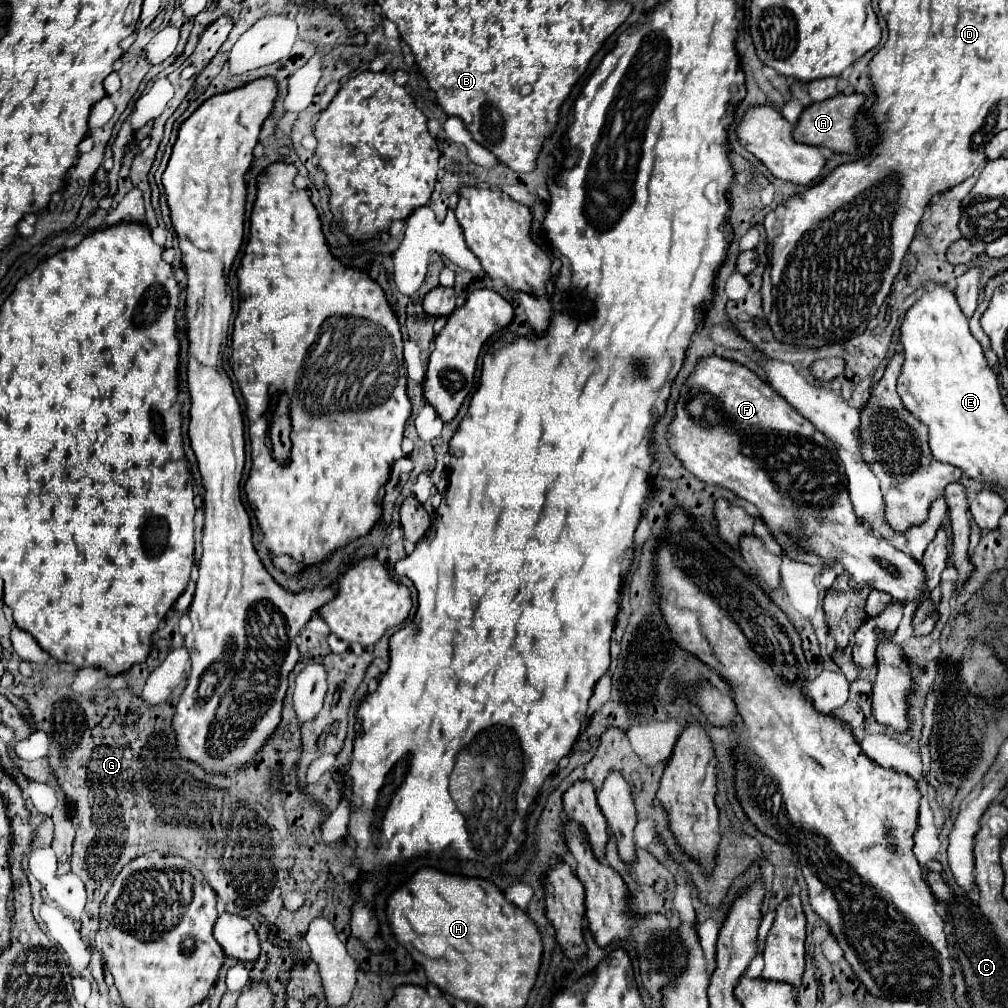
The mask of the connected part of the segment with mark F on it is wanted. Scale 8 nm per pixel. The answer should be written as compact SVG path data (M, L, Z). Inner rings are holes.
M700 357L686 383L680 387L676 413L666 431L670 451L698 479L720 485L758 507L760 517L768 525L772 537L792 561L826 567L840 563L848 573L852 589L872 587L892 595L898 601L918 601L926 587L924 569L906 553L892 547L886 539L866 529L854 513L844 463L836 447L784 397L780 397L766 381L748 367L718 357Z

